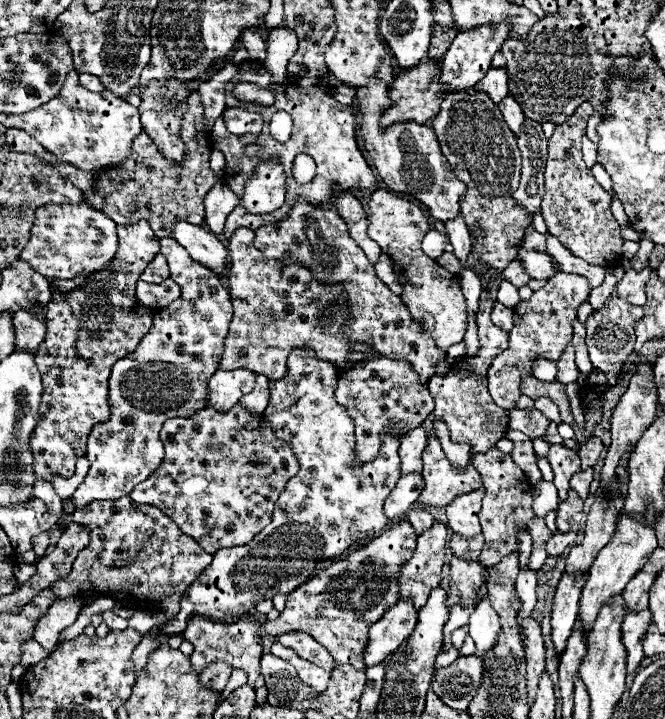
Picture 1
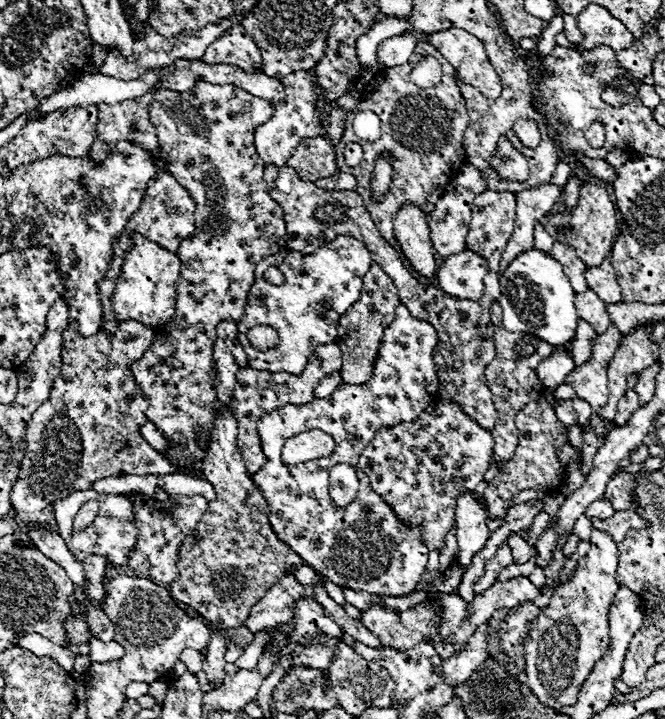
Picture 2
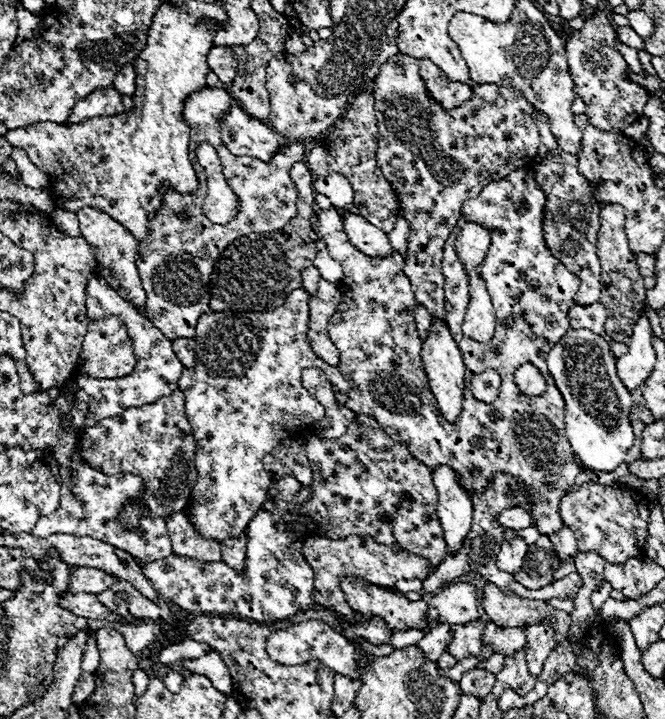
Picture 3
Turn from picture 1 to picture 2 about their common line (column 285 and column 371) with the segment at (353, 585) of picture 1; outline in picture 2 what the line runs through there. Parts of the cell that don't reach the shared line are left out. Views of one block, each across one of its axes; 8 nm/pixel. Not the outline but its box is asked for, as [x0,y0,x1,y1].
[360,604,440,648]

